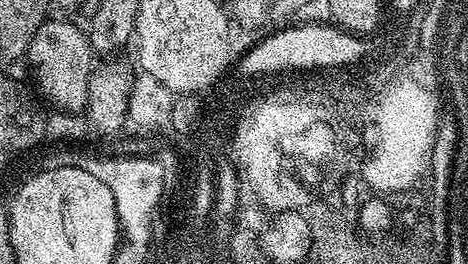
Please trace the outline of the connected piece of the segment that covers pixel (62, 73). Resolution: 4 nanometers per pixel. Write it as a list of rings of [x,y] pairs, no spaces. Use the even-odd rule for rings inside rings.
[[[47,19],[35,33],[25,54],[31,77],[54,104],[82,112],[88,104],[89,80],[92,78],[93,50],[84,28],[65,19]]]

